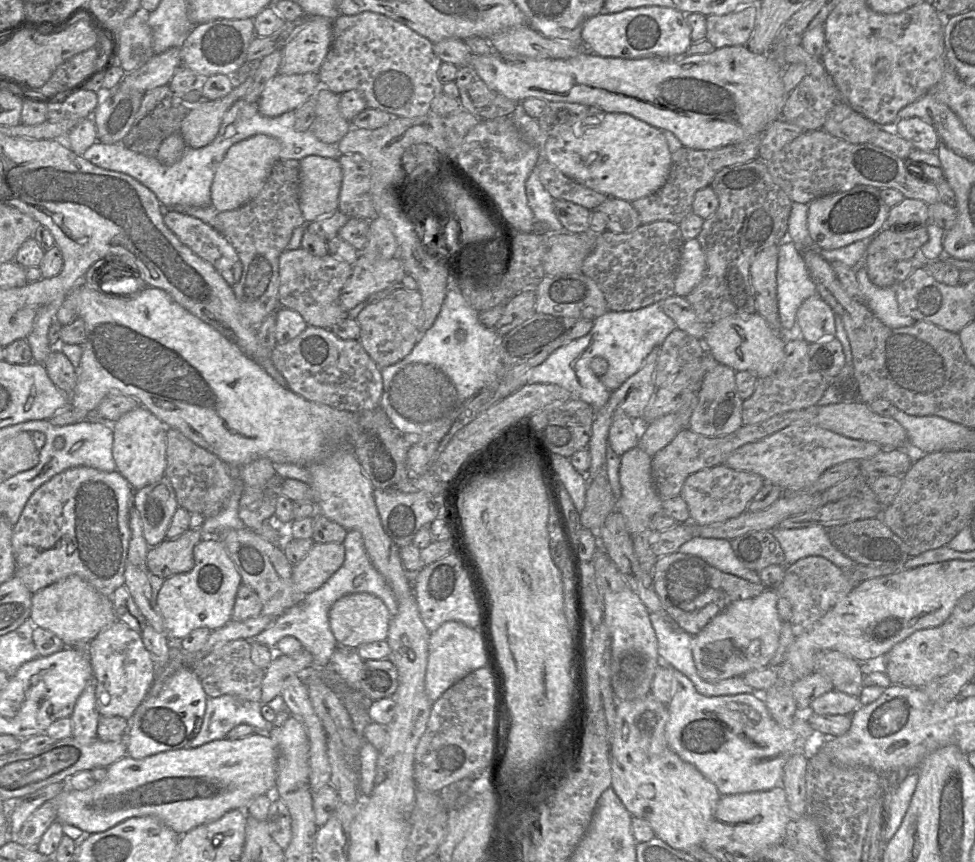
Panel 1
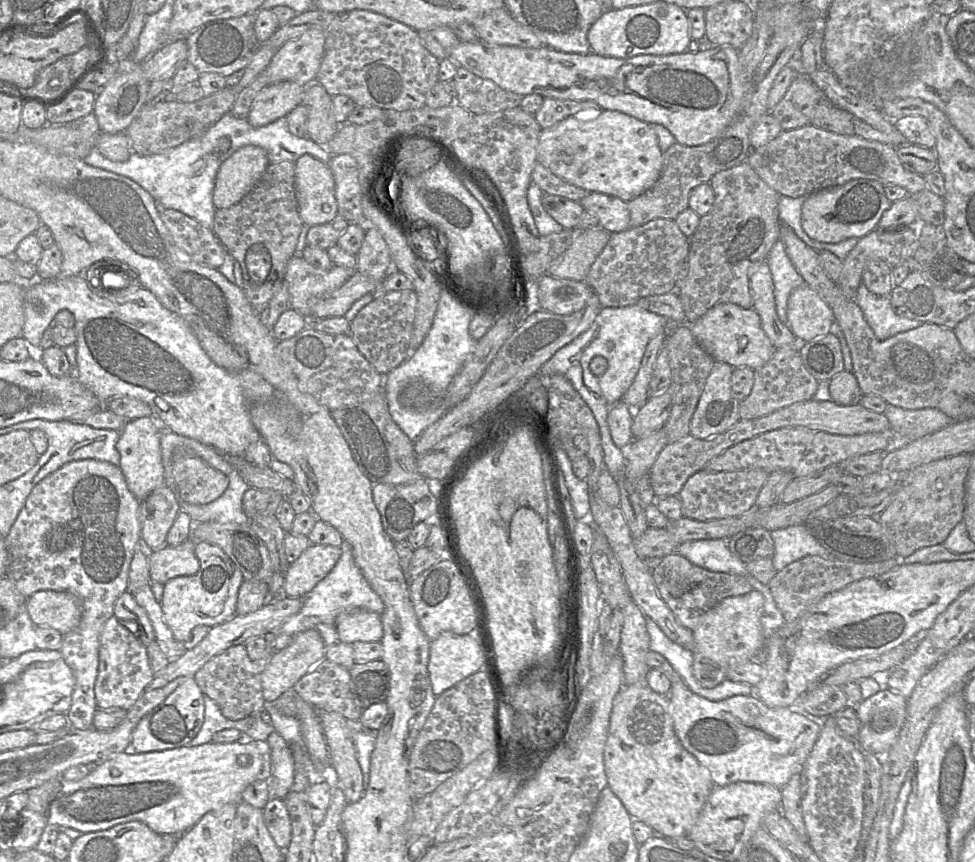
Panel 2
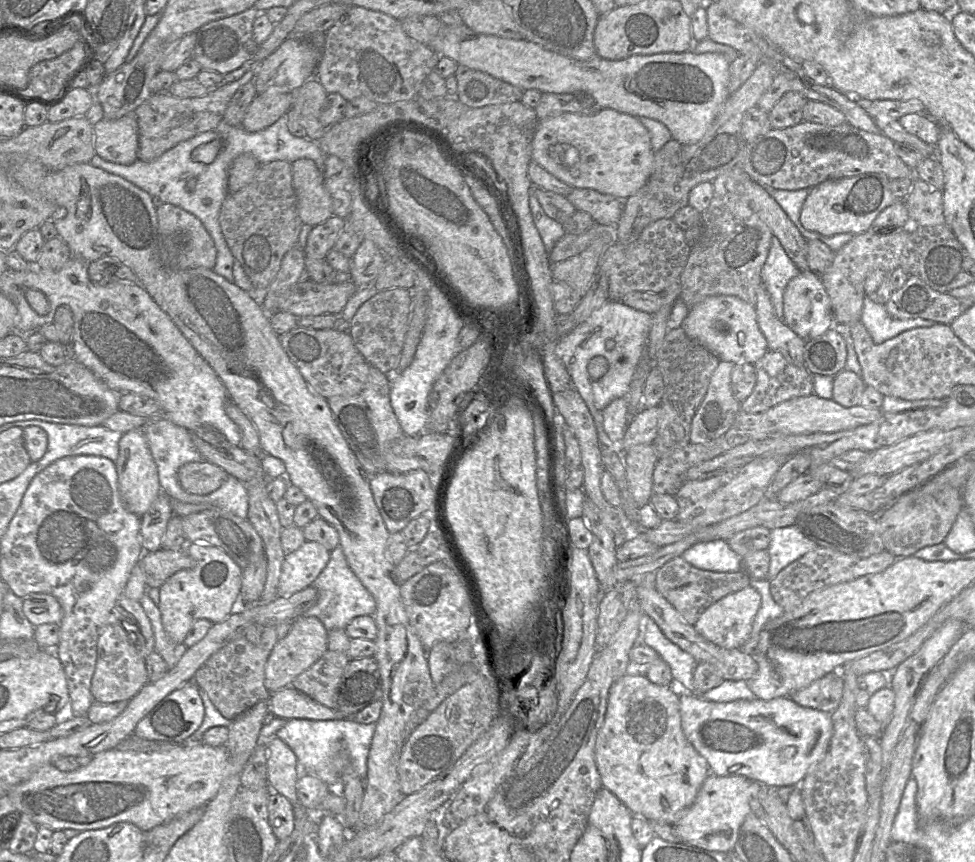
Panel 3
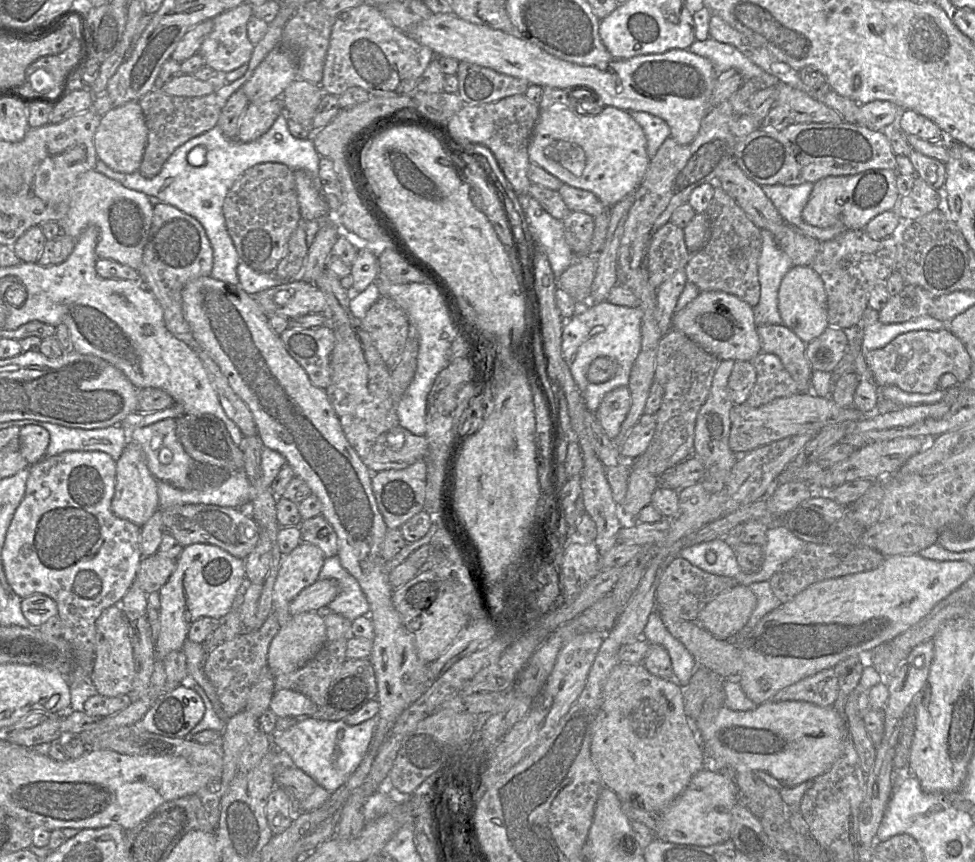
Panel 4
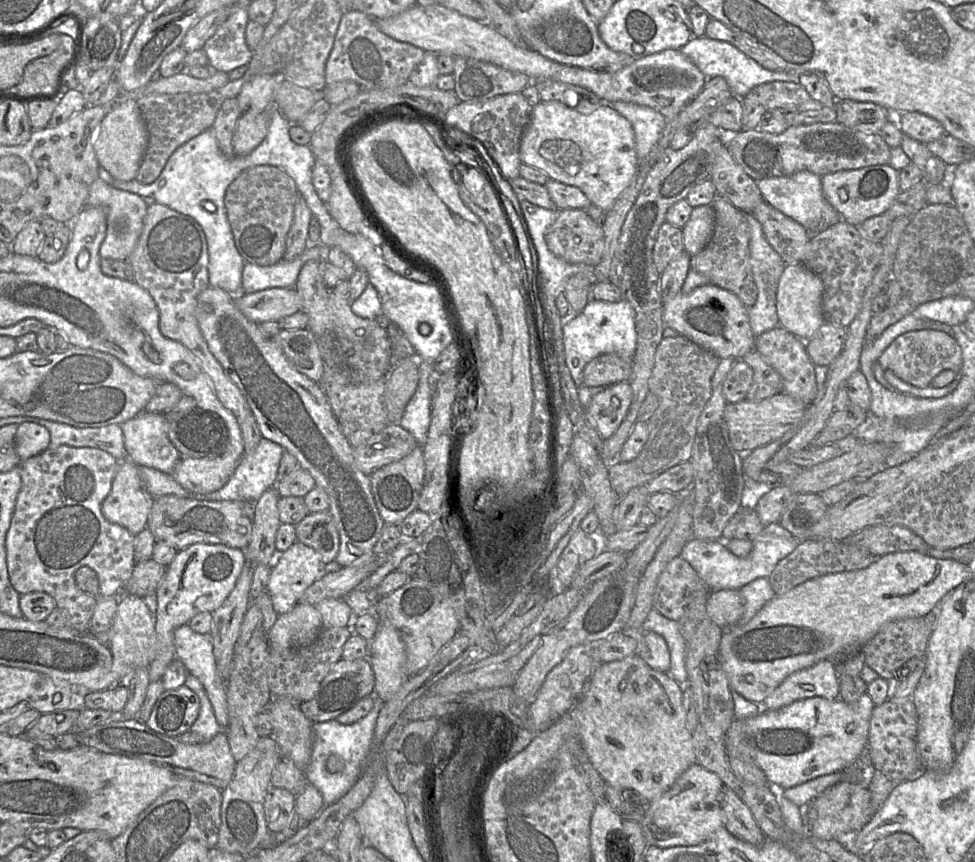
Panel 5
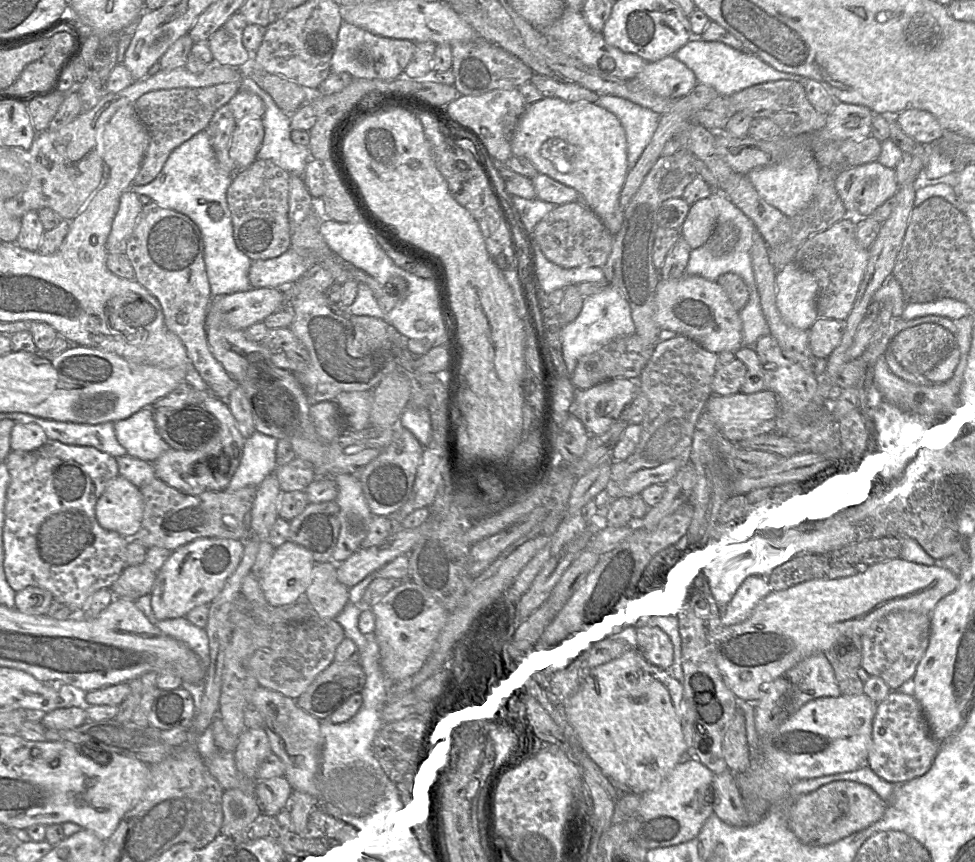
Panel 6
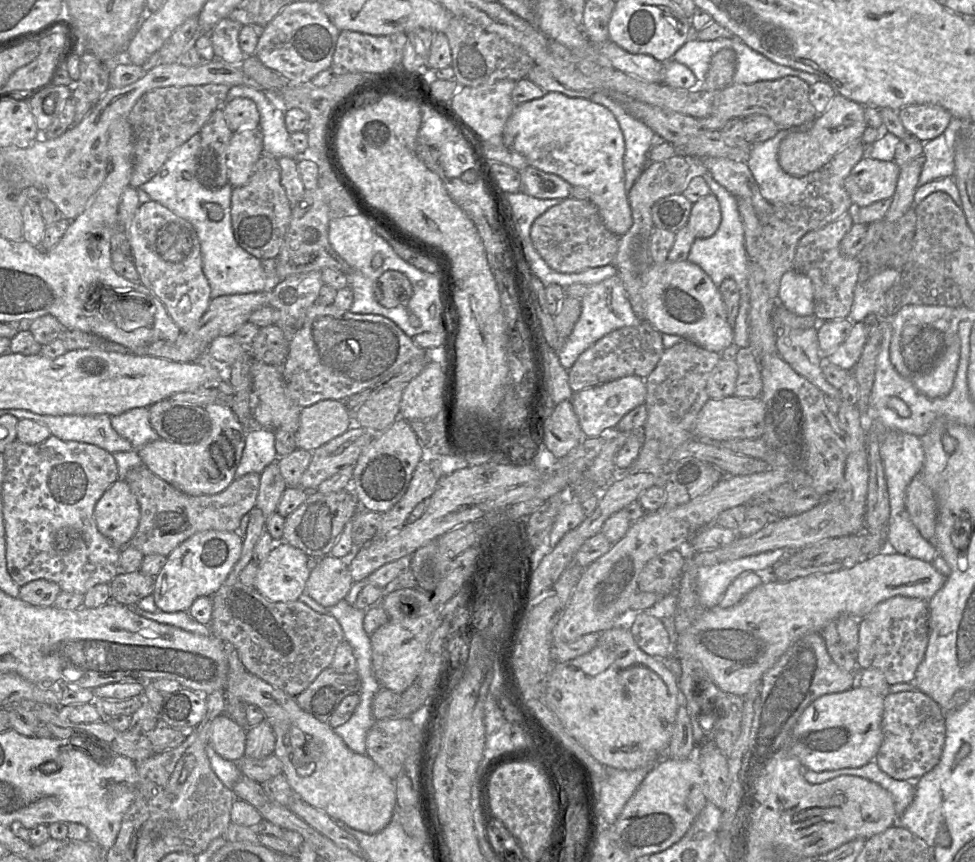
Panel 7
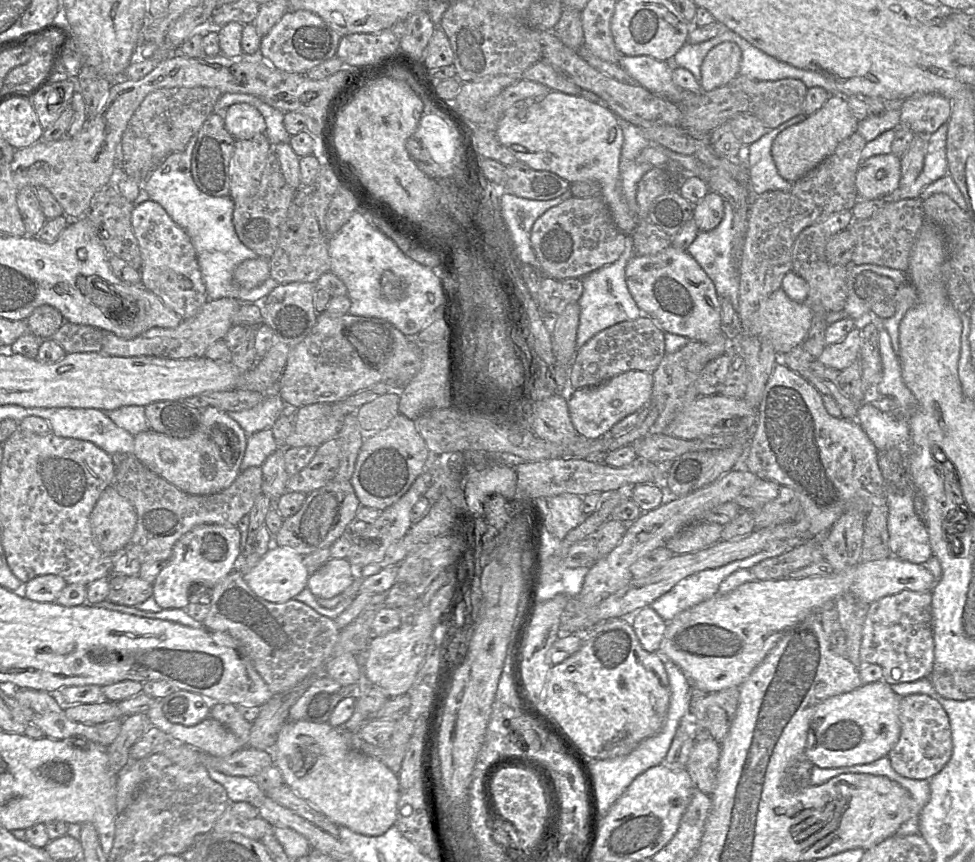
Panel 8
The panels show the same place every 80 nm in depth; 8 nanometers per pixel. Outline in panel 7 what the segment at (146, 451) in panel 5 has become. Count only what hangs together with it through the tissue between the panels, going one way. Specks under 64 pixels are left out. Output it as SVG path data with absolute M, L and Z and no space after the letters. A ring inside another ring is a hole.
M147 407L134 408L110 416L110 420L113 429L132 444L133 450L138 450L159 438L150 424Z

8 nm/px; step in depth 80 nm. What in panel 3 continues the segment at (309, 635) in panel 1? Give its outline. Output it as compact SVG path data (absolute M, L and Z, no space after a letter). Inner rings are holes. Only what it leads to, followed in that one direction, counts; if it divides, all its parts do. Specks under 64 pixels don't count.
M340 545L331 551L328 564L311 586L317 589L318 600L301 617L318 618L328 632L335 629L345 629L354 618L374 616L376 612L374 597L348 566Z

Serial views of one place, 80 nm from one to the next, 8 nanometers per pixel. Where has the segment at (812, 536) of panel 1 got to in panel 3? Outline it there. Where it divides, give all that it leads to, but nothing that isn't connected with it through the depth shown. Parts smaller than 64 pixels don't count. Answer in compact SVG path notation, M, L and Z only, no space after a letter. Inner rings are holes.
M795 526L770 530L770 543L767 548L770 563L766 580L770 581L788 564L819 546L808 539Z

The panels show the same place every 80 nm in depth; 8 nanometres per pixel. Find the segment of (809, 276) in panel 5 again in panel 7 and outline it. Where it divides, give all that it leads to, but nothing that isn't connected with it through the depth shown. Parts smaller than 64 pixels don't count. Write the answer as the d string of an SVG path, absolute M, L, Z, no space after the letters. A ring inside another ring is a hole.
M794 268L788 270L780 280L778 303L796 315L813 315L814 290L812 281Z

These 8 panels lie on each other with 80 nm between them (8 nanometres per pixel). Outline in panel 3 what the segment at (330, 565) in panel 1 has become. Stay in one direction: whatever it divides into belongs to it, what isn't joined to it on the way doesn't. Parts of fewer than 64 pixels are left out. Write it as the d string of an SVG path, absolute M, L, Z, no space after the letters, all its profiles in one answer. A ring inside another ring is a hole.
M306 541L295 552L285 556L278 596L288 598L310 587L328 564L330 553L323 545Z

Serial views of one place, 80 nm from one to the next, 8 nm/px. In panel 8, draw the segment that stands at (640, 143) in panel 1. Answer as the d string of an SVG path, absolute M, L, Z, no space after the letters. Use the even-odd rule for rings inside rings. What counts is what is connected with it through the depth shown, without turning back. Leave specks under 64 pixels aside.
M550 91L545 96L515 103L498 122L497 139L516 157L534 170L552 172L570 184L597 181L615 225L625 235L634 232L638 220L621 196L620 155L623 132L617 116L608 108L582 96ZM520 108L528 108L524 118L517 118Z

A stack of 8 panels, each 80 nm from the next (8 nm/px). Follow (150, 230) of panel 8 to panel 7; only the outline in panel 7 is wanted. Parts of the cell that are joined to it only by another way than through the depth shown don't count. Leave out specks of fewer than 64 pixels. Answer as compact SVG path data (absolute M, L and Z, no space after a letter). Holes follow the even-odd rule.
M150 200L138 207L128 229L128 237L140 283L163 303L180 330L188 331L203 316L211 301L195 228L159 202Z

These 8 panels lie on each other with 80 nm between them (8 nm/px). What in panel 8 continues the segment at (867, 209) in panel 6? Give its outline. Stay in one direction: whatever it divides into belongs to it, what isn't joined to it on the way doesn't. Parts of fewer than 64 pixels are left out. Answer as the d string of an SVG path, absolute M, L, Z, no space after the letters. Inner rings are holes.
M890 154L872 156L859 163L855 175L858 201L877 200L899 187L900 158Z

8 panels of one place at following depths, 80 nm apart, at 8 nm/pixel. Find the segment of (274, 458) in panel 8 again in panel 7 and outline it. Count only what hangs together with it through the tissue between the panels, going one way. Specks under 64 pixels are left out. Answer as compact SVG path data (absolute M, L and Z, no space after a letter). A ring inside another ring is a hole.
M277 461L268 465L260 474L260 488L255 507L262 511L266 519L277 511L287 487Z

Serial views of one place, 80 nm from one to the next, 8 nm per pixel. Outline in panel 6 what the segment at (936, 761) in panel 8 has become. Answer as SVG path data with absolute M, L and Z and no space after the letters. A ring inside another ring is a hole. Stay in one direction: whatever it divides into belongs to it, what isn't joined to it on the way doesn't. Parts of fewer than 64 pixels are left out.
M909 690L891 691L876 705L867 763L879 777L900 784L922 776L930 769L939 748L920 703Z

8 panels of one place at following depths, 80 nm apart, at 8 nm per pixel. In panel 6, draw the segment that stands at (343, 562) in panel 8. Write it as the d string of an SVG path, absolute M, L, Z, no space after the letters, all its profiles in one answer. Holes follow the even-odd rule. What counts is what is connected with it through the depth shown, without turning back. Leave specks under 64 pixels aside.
M334 562L316 563L312 581L305 592L317 617L335 619L349 601L349 588L337 579Z

